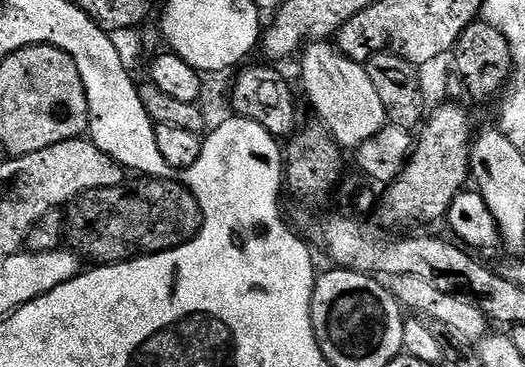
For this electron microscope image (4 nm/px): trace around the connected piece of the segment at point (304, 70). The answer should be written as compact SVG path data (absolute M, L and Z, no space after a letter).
M328 42L308 44L300 52L300 59L301 87L305 90L310 105L317 110L318 117L325 122L324 130L342 148L356 149L369 139L378 138L386 130L387 120L379 101L379 93L368 73L356 75L353 72L353 60Z

